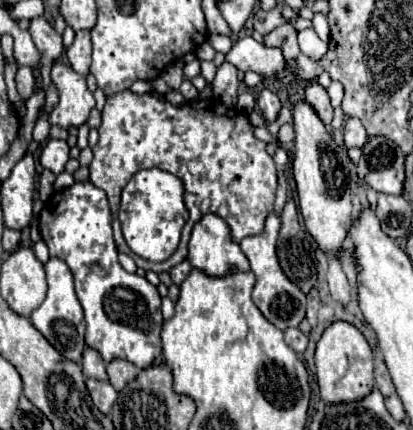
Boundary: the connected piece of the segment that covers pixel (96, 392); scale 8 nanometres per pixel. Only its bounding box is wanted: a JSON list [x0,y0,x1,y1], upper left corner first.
[85,378,117,414]

